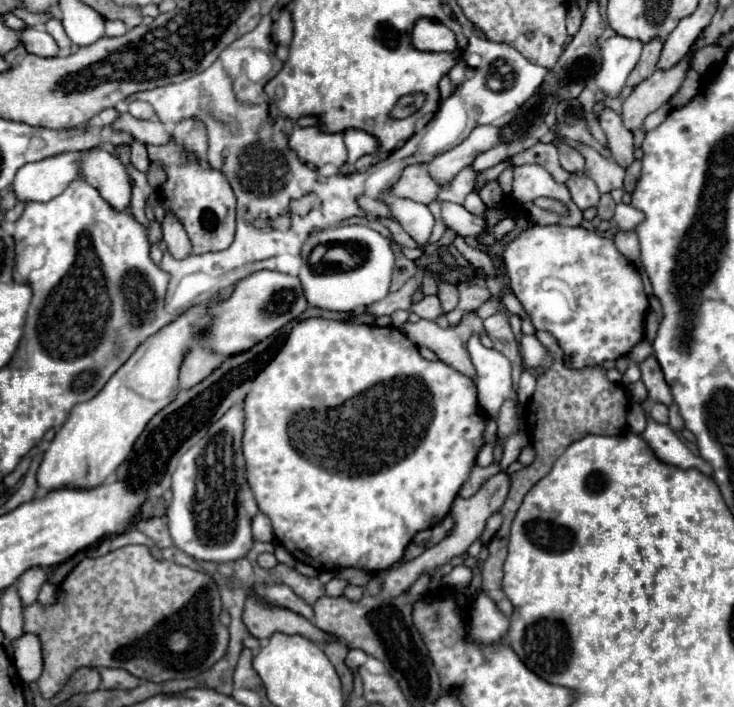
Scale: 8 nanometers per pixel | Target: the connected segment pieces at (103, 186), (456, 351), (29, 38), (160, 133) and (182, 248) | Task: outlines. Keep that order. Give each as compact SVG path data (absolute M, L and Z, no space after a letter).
M90 150L80 164L80 176L118 212L130 206L130 176L122 162L108 150Z
M474 312L462 316L460 324L456 328L448 328L448 330L440 328L432 320L418 320L416 324L406 322L400 326L400 330L404 330L404 334L416 346L430 348L432 352L436 352L436 356L442 362L446 362L460 374L476 380L476 368L470 360L466 344L468 344L468 338L472 332L484 332L484 328L482 328L482 320Z
M28 26L20 32L20 38L22 38L22 44L24 44L26 52L30 52L30 54L44 56L44 58L58 54L58 46L48 32L40 32L40 30Z
M120 102L116 106L118 120L112 124L112 130L130 134L134 140L140 140L144 144L166 144L170 140L170 134L164 130L164 126L158 120L138 120L128 112L126 102Z
M166 214L164 224L162 224L162 234L164 234L164 242L168 246L168 252L176 260L184 260L184 258L190 256L192 246L190 246L190 240L188 240L188 234L172 214Z

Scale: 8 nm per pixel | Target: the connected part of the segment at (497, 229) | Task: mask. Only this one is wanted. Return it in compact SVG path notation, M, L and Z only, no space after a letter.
M508 216L492 227L491 233L496 241L500 241L503 236L511 232L514 228L514 218Z

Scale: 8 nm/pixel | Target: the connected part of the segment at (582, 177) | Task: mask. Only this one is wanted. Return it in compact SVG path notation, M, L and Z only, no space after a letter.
M574 172L570 174L570 178L566 180L566 186L570 190L570 196L574 200L574 204L580 210L586 210L590 206L596 206L600 200L600 192L596 188L596 184L582 172Z

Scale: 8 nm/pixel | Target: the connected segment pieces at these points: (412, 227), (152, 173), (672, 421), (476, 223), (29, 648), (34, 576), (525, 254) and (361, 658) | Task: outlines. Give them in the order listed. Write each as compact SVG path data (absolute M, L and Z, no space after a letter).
M380 194L378 198L392 208L394 220L400 222L400 226L418 242L418 246L428 242L434 228L434 216L430 214L428 206L404 198L392 198L390 194Z
M150 164L150 170L148 170L148 182L150 182L150 186L154 188L154 190L158 190L160 188L160 184L166 180L166 174L164 174L164 170L160 168L160 166L156 166L156 164Z
M673 403L669 406L669 421L668 425L674 432L681 431L684 428L683 420L679 414L678 407Z
M444 202L442 204L442 218L446 222L448 228L452 228L458 236L480 236L486 232L486 220L482 216L476 216L472 212L468 212L464 206L460 204L452 204L452 202Z
M24 634L12 642L13 663L18 676L24 684L36 682L42 674L42 652L38 636Z
M30 568L30 570L26 570L26 572L18 578L16 588L18 588L18 594L20 594L24 606L36 602L38 592L40 592L40 588L42 588L42 584L44 584L46 580L48 580L48 576L46 576L46 570L44 570L44 568Z
M530 226L504 246L502 260L506 264L514 296L528 312L534 328L546 330L558 340L568 368L582 370L588 366L598 366L606 360L616 362L644 340L648 296L642 288L638 270L616 250L610 238L580 226Z
M350 650L348 656L346 656L346 666L348 666L350 670L356 670L356 668L360 668L366 660L368 660L368 654L366 654L366 652L362 652L362 650Z

